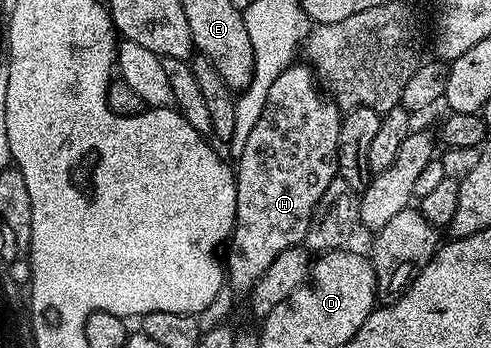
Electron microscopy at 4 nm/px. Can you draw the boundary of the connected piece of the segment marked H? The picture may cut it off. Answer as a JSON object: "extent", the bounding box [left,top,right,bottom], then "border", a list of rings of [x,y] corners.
{"extent":[226,63,342,294],"border":[[[293,63],[282,71],[282,75],[278,75],[278,79],[274,79],[273,85],[270,86],[270,95],[266,99],[266,107],[262,107],[262,115],[258,115],[258,123],[254,123],[254,131],[250,131],[250,139],[246,139],[246,147],[242,147],[242,151],[238,154],[237,161],[240,162],[235,162],[234,165],[236,175],[236,225],[232,229],[230,238],[232,250],[228,253],[228,265],[226,261],[226,285],[233,294],[251,294],[252,288],[258,283],[258,279],[262,279],[263,273],[266,272],[266,267],[270,267],[270,263],[274,263],[274,259],[278,259],[278,255],[282,255],[282,251],[303,242],[306,231],[310,227],[310,215],[314,211],[318,199],[322,199],[322,191],[326,191],[326,187],[330,187],[332,180],[338,176],[338,135],[340,134],[341,120],[342,111],[340,107],[335,101],[326,100],[315,73],[307,64]]]}

